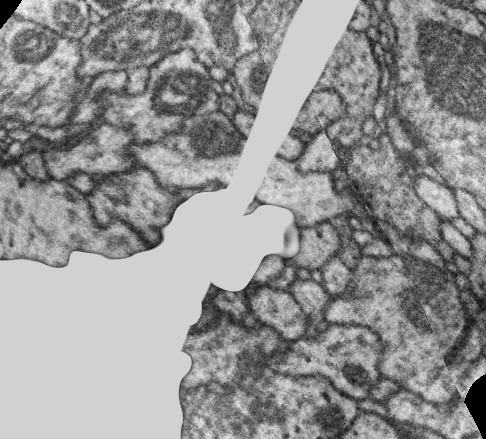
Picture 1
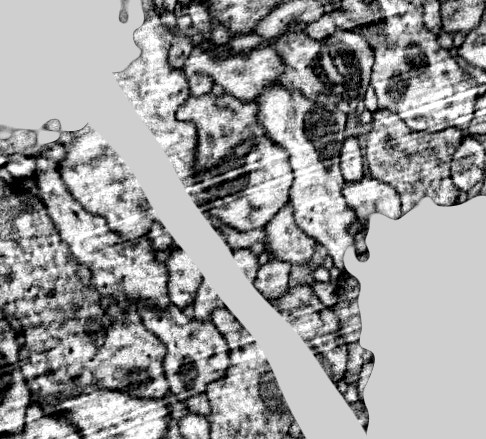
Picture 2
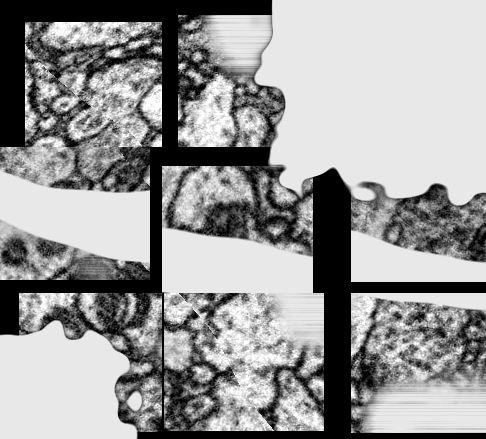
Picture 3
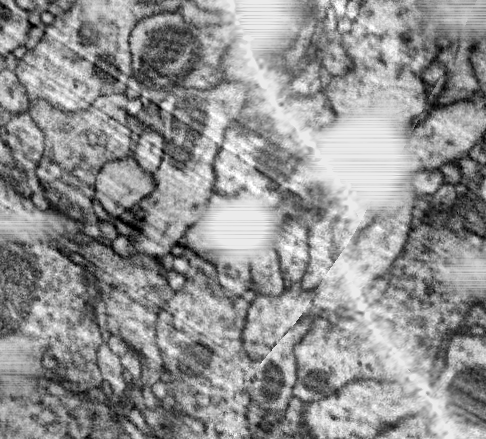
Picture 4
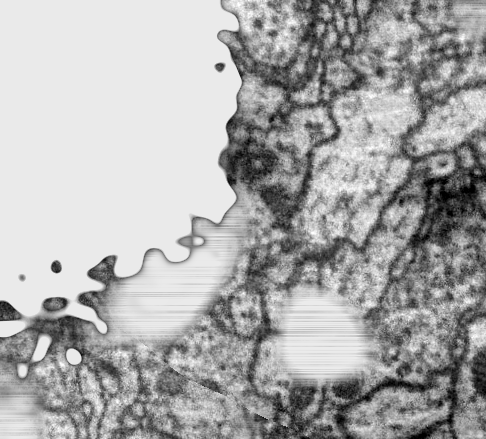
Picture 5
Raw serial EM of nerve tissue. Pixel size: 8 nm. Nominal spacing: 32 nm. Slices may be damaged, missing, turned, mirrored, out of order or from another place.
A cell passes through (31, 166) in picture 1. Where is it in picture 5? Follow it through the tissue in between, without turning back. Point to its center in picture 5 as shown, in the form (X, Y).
(337, 74)

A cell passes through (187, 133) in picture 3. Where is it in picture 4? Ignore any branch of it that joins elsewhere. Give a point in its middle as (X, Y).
(194, 121)

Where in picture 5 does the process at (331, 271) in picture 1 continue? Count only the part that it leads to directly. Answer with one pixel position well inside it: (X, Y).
(245, 306)

